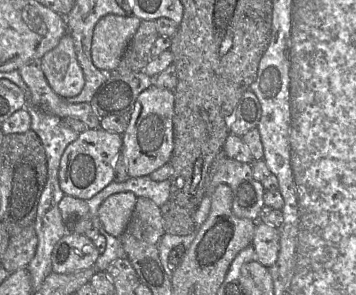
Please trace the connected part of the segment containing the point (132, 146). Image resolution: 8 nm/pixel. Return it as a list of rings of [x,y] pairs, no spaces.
[[[155,85],[144,90],[136,99],[129,115],[129,124],[122,134],[123,149],[130,177],[149,176],[170,160],[174,147],[174,91]]]

